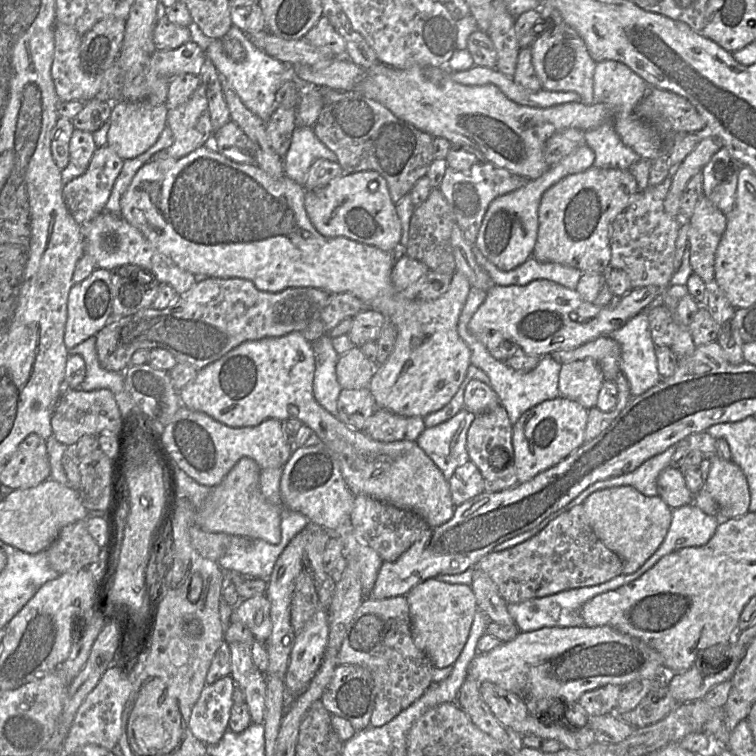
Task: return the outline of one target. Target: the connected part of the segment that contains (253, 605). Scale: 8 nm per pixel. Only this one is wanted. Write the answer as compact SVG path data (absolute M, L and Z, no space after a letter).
M266 594L242 599L233 608L230 617L230 623L232 622L245 624L252 632L255 640L266 644L272 629L270 601Z

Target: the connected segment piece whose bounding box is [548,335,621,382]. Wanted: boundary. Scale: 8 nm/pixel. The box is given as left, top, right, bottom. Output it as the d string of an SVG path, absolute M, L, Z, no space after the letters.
M602 335L572 349L554 351L548 356L560 364L591 358L600 366L604 380L613 382L621 372L621 348L609 335Z

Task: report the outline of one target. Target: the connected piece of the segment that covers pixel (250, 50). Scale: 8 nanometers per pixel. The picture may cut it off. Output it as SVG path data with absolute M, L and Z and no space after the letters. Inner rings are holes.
M232 25L228 33L221 40L208 40L205 55L210 58L217 72L237 93L243 104L255 115L267 122L275 109L276 92L286 82L296 80L294 71L288 66L260 51L248 38L248 35ZM235 39L245 49L245 59L241 63L230 60L223 51L222 42Z

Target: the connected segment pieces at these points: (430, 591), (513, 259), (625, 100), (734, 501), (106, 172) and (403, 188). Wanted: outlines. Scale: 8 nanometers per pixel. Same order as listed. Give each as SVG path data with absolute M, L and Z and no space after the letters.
M429 578L416 585L406 597L410 608L411 633L416 647L430 658L434 667L443 669L452 666L465 646L478 609L471 586Z
M587 144L582 145L563 158L560 162L550 166L540 177L534 180L529 180L526 185L517 190L496 197L489 204L484 214L474 246L477 247L480 252L500 270L509 271L524 263L530 256L532 256L537 240L539 227L538 209L542 195L548 188L562 178L571 174L583 172L592 167L594 160L595 155L593 150Z
M604 60L596 63L593 76L593 104L607 104L618 113L634 112L650 86L623 63Z
M715 455L710 459L710 470L704 488L719 507L721 519L738 518L749 512L750 493L747 479L733 461Z
M107 145L96 148L84 173L64 184L62 192L65 204L79 225L93 219L96 215L104 211L114 182L123 166L123 161Z
M319 89L324 104L313 126L315 135L335 153L343 173L378 172L386 180L390 198L395 204L410 192L419 178L426 175L434 161L434 137L398 118L381 103L355 91Z

